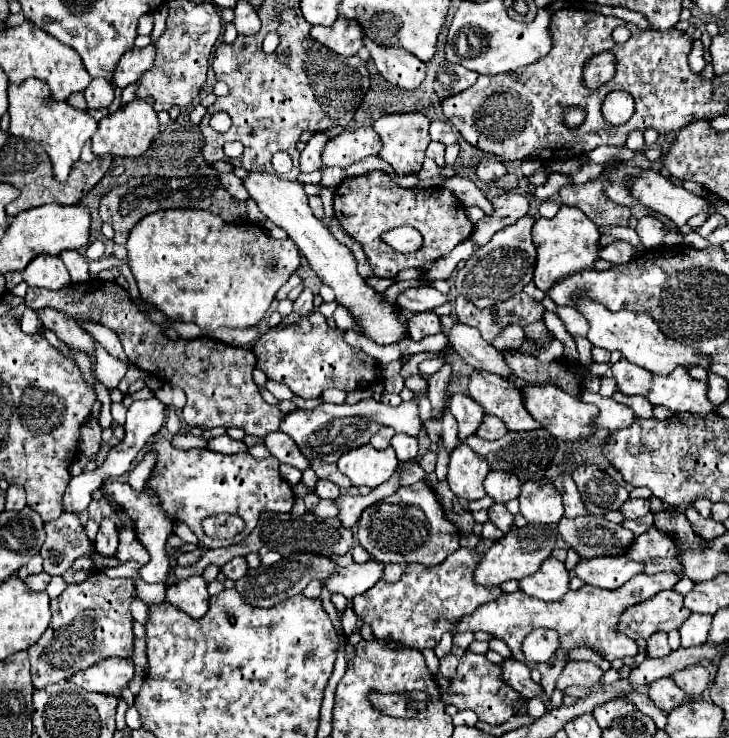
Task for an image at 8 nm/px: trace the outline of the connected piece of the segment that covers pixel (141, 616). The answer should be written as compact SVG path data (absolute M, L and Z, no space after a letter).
M136 597L136 600L132 602L132 616L134 616L134 620L140 622L140 624L148 624L148 622L150 622L148 606L146 606L139 597Z

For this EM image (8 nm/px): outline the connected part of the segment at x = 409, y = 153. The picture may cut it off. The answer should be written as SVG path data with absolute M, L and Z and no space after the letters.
M420 112L386 114L386 116L378 118L372 128L378 132L378 136L384 144L380 150L380 158L386 160L396 170L396 174L400 174L400 176L418 174L422 168L422 162L424 162L424 150L430 144L428 126L430 126L430 120Z

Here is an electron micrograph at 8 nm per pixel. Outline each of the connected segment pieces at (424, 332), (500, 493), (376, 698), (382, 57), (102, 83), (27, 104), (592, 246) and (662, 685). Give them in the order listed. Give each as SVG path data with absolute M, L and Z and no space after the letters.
M434 310L414 314L408 320L408 334L410 334L412 340L422 340L422 338L426 338L430 334L438 334L440 330L442 330L440 316Z
M490 472L484 480L484 488L486 494L500 504L506 504L514 498L520 496L520 488L522 482L514 476L514 474L506 474L506 472Z
M370 692L372 708L388 714L388 716L400 716L400 718L412 718L416 712L406 708L406 702L400 694L382 694L382 692Z
M364 38L364 46L370 50L378 72L394 86L402 90L414 90L426 78L426 64L402 48L382 48L370 38Z
M94 78L84 90L88 108L108 108L114 100L114 88L104 80L104 78Z
M28 78L28 82L22 82L20 86L10 84L8 86L8 100L10 100L8 112L10 112L12 136L36 140L52 158L56 180L64 182L68 178L72 164L80 158L82 146L98 130L98 122L88 114L88 110L74 108L68 102L56 102L52 98L52 92L48 90L46 82L40 82L38 78Z
M560 206L554 218L538 218L532 228L532 238L538 248L538 260L534 268L534 284L544 292L548 286L574 272L588 270L600 254L600 230L598 226L576 206Z
M660 678L656 682L650 684L650 692L648 692L650 700L664 712L674 710L676 706L686 704L692 696L686 696L684 690L680 690L672 678Z

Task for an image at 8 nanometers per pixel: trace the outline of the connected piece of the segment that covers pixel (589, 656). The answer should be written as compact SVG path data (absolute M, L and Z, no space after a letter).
M575 648L572 649L568 656L570 661L574 660L586 660L591 661L597 666L599 666L603 671L607 671L611 667L611 663L602 658L599 654L586 648Z

